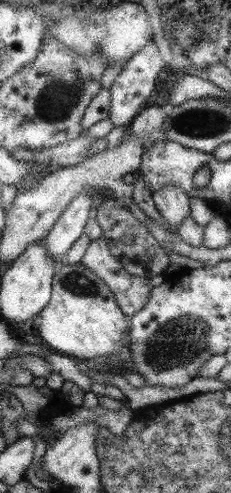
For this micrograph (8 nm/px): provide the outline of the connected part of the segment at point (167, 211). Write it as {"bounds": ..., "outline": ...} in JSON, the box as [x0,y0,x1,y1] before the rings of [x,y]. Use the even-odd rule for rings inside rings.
{"bounds":[153,184,191,228],"outline":[[[172,184],[153,192],[153,199],[156,210],[172,228],[180,228],[180,224],[184,224],[191,214],[188,194],[182,188],[174,188]]]}

